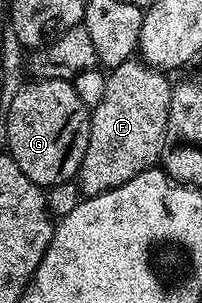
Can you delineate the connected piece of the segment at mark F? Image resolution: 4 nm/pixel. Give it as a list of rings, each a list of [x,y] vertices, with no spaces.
[[[138,57],[114,67],[107,74],[105,97],[91,110],[89,148],[77,175],[84,195],[104,194],[160,161],[165,149],[165,132],[171,107],[172,79]]]

